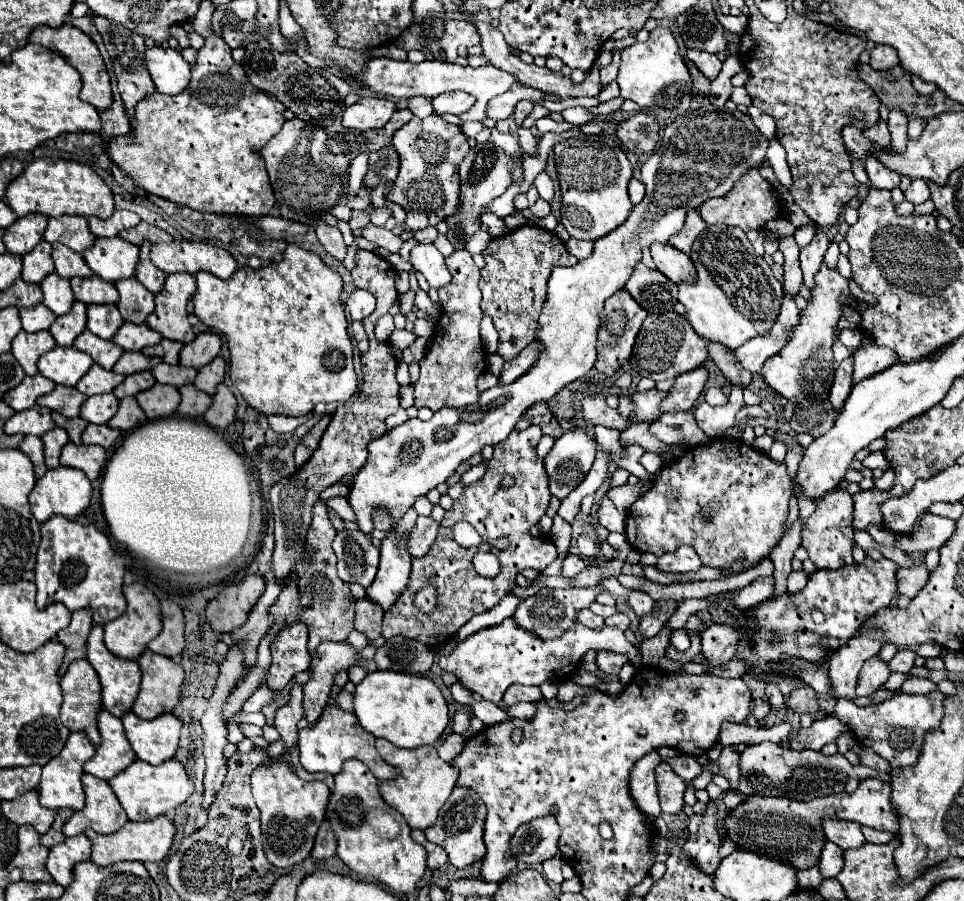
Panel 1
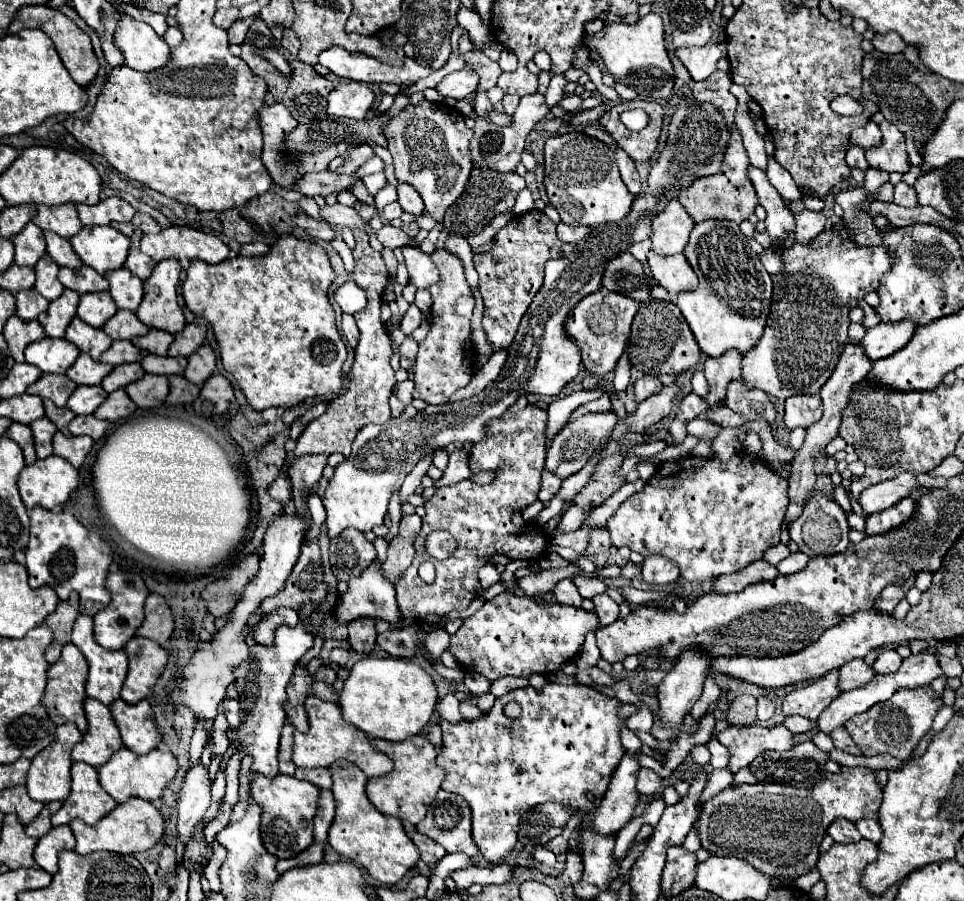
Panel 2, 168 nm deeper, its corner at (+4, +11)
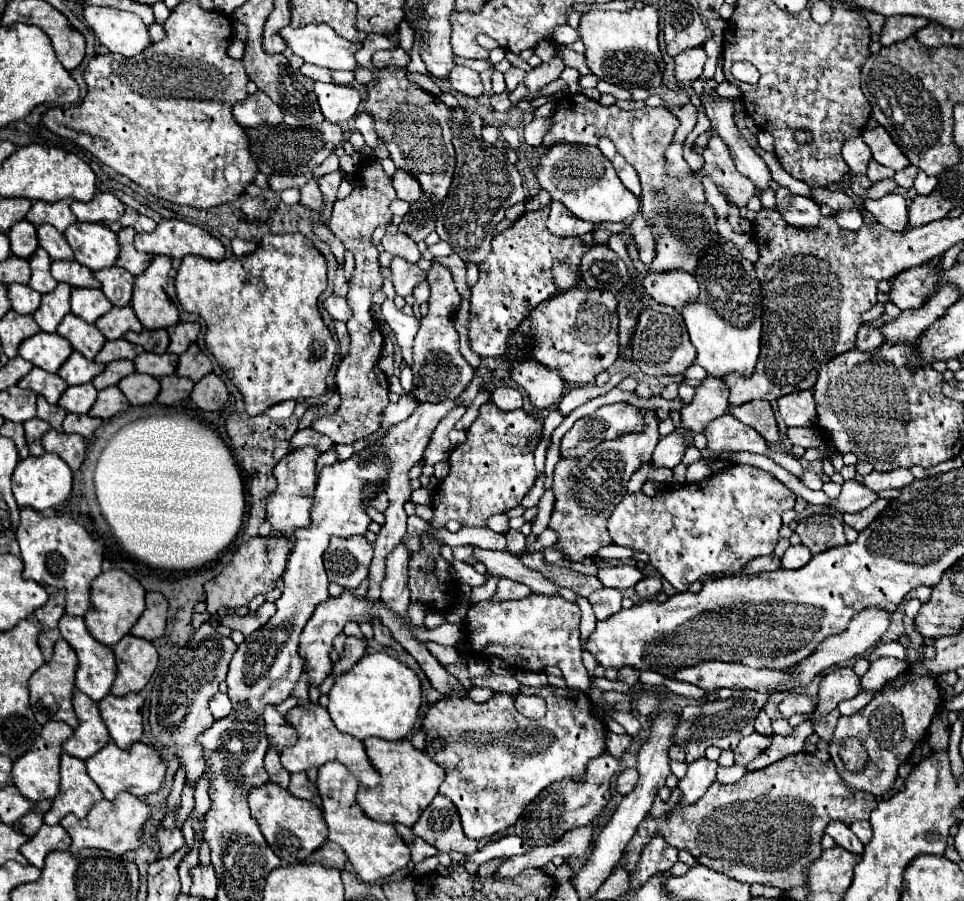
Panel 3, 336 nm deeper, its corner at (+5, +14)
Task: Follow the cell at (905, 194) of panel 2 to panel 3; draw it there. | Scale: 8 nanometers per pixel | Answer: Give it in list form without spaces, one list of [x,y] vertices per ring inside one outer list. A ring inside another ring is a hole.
[[[888,194],[880,200],[864,200],[864,208],[892,232],[900,232],[908,222],[908,204],[902,194]]]

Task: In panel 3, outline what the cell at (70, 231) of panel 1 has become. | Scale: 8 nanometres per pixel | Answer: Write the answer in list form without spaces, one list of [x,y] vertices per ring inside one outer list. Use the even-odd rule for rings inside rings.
[[[64,198],[64,200],[58,200],[58,202],[34,202],[30,212],[26,214],[26,220],[32,222],[34,226],[40,226],[40,224],[52,224],[56,230],[64,232],[70,224],[78,222],[76,216],[72,214],[70,210],[70,204],[72,204],[72,198]]]

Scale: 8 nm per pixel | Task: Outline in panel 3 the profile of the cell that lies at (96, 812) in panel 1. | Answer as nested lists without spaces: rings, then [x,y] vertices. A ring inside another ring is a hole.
[[[62,754],[60,792],[58,798],[52,800],[52,808],[44,814],[44,822],[58,824],[70,812],[84,818],[94,802],[100,802],[102,798],[100,788],[86,772],[86,764],[70,754]]]

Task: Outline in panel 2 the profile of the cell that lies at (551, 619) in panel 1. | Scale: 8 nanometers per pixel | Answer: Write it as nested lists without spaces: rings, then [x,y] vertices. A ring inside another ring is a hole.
[[[575,577],[573,583],[577,585],[581,597],[585,597],[585,599],[591,599],[593,595],[605,593],[609,589],[609,585],[603,579],[597,579],[597,577]]]

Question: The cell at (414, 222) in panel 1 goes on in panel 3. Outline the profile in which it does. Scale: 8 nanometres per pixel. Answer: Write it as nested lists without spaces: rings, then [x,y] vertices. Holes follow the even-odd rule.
[[[396,170],[392,182],[394,182],[394,190],[396,190],[398,198],[408,204],[414,204],[422,196],[422,188],[420,188],[418,180],[414,176],[406,174],[404,170]]]

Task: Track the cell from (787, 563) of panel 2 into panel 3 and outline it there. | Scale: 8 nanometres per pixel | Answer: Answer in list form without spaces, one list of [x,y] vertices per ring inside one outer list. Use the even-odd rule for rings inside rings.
[[[804,544],[790,546],[786,550],[786,554],[782,556],[782,568],[786,568],[786,570],[798,570],[804,564],[808,564],[810,558],[812,558],[812,554],[810,554],[810,550]]]

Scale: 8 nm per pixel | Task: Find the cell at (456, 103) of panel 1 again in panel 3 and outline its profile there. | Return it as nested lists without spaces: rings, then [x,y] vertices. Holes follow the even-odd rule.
[[[454,66],[450,72],[450,84],[456,92],[466,96],[480,96],[482,94],[482,82],[478,72],[466,68],[466,66]]]

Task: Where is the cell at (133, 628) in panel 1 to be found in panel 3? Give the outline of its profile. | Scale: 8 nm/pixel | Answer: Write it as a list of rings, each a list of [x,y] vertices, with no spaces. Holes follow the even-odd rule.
[[[108,570],[108,572],[102,572],[94,582],[92,582],[92,606],[90,610],[86,612],[84,616],[84,622],[86,622],[86,628],[88,632],[102,644],[106,646],[116,646],[116,642],[126,636],[134,622],[138,622],[142,610],[144,610],[144,588],[142,584],[132,578],[130,574],[126,574],[124,570]]]

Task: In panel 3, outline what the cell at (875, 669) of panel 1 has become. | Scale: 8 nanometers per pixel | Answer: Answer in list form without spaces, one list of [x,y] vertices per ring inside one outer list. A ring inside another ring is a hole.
[[[842,666],[842,668],[828,672],[824,676],[824,680],[820,682],[818,706],[810,714],[810,720],[818,720],[818,718],[826,716],[828,712],[832,712],[838,706],[838,702],[854,698],[860,692],[858,682],[860,682],[860,676],[848,666]]]

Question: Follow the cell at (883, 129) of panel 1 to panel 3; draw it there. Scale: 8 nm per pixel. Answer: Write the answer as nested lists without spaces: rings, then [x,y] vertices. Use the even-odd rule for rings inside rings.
[[[862,134],[856,136],[856,138],[852,138],[850,142],[846,142],[844,148],[842,148],[842,154],[844,154],[844,160],[850,166],[850,172],[852,174],[864,174],[868,162],[872,160],[870,148],[864,146]]]

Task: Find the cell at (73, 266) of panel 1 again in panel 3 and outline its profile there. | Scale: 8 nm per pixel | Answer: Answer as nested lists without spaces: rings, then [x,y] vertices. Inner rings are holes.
[[[50,224],[38,226],[38,242],[50,254],[52,260],[74,260],[72,248],[68,246],[64,234],[54,230]]]

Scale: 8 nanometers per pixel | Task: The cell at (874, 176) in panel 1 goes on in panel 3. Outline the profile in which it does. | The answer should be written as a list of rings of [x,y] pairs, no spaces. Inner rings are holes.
[[[876,126],[874,130],[864,130],[864,140],[872,148],[872,156],[882,166],[888,166],[892,170],[902,170],[910,166],[908,158],[902,154],[902,150],[896,146],[896,142],[886,134],[882,126]]]

